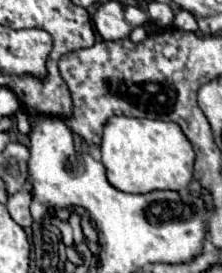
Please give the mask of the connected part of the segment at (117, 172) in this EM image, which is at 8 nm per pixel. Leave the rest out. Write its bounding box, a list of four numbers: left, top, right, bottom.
[101,116,195,194]

